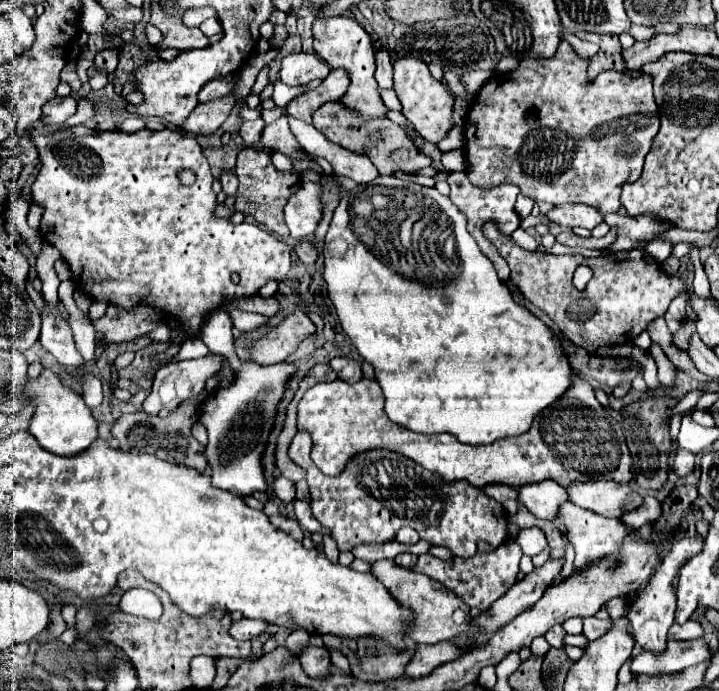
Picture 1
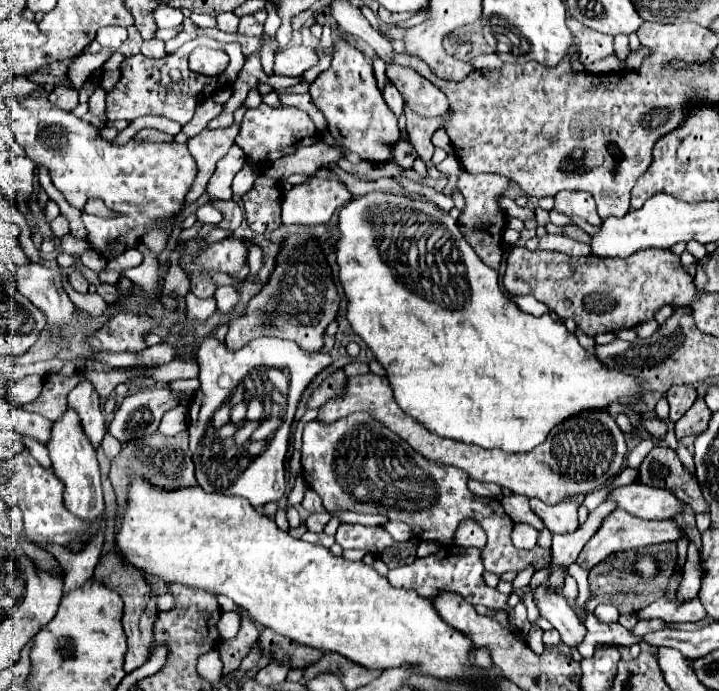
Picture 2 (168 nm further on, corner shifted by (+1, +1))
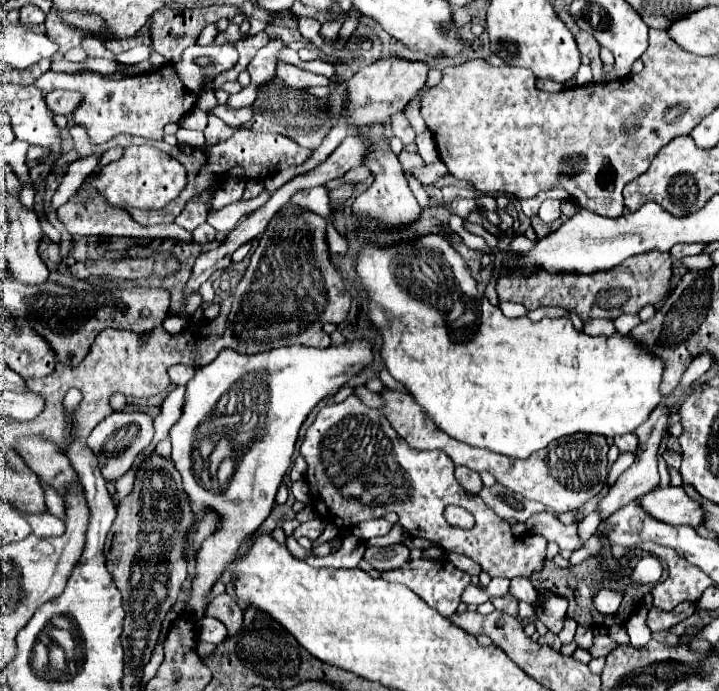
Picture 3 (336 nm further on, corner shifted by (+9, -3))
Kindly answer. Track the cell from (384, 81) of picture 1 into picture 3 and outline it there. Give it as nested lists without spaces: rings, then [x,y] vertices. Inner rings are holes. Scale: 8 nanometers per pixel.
[[[398,111],[388,119],[392,124],[393,133],[395,137],[399,137],[403,141],[403,147],[407,145],[415,145],[415,131],[411,129],[408,119],[405,117],[403,111]]]

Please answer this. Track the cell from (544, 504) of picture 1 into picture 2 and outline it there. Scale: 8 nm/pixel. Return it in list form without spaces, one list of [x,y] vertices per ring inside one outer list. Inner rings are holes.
[[[537,497],[531,499],[531,511],[543,519],[551,533],[573,533],[577,529],[577,509],[577,497],[567,497],[567,501],[559,501],[555,505],[547,505]]]

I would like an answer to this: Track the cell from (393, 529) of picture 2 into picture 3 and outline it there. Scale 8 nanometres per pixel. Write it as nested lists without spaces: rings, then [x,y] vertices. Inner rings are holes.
[[[373,519],[373,521],[363,521],[353,527],[353,535],[357,535],[363,541],[369,541],[371,537],[387,535],[391,529],[391,523],[387,519]]]

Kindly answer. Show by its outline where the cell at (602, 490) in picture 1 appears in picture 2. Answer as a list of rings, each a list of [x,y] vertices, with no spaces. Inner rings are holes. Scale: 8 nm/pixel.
[[[643,483],[617,487],[605,499],[615,501],[619,509],[641,519],[671,519],[681,509],[681,501],[671,491]]]

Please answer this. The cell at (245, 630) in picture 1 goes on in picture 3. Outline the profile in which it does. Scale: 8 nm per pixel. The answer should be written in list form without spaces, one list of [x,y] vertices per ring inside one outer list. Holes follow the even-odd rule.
[[[203,617],[197,623],[197,637],[203,643],[217,645],[217,643],[221,643],[227,637],[227,629],[225,629],[225,625],[219,619],[215,619],[215,617]]]

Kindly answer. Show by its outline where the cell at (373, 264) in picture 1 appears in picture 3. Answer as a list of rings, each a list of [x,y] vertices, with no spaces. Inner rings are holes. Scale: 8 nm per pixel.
[[[429,235],[385,249],[365,245],[357,257],[357,273],[371,297],[369,321],[383,335],[381,357],[389,373],[411,391],[411,397],[439,429],[467,445],[525,459],[551,441],[573,433],[625,435],[647,421],[663,397],[659,385],[665,365],[641,349],[633,337],[619,333],[591,337],[577,331],[569,317],[541,321],[505,317],[477,289],[463,257],[443,237]]]

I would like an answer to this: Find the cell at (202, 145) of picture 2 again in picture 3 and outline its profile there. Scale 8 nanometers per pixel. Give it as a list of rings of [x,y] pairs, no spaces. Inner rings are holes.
[[[217,105],[215,109],[213,109],[213,113],[217,115],[217,117],[221,117],[227,125],[231,125],[231,127],[237,127],[237,125],[241,125],[241,123],[245,123],[245,121],[249,121],[251,117],[253,117],[253,107],[243,107],[243,109],[231,109],[231,107],[227,107],[227,105]]]

